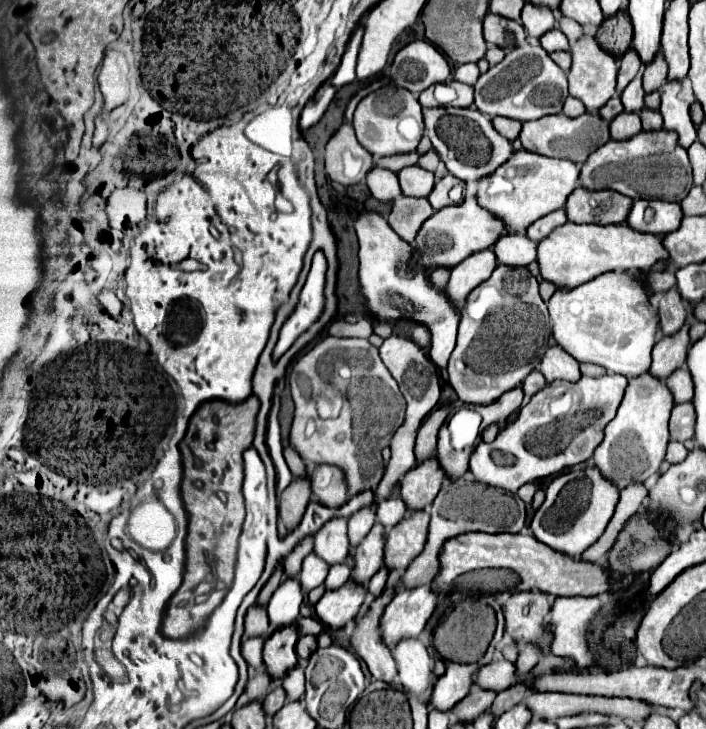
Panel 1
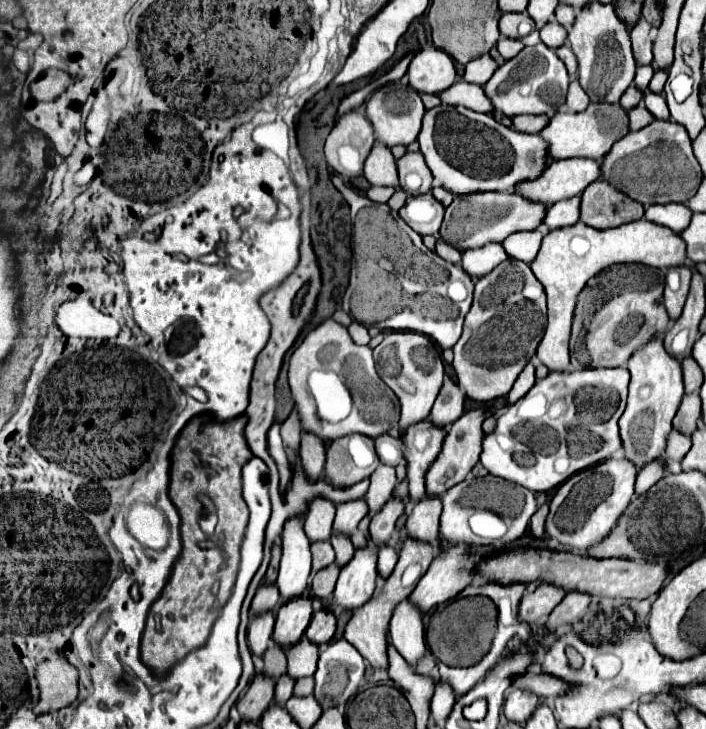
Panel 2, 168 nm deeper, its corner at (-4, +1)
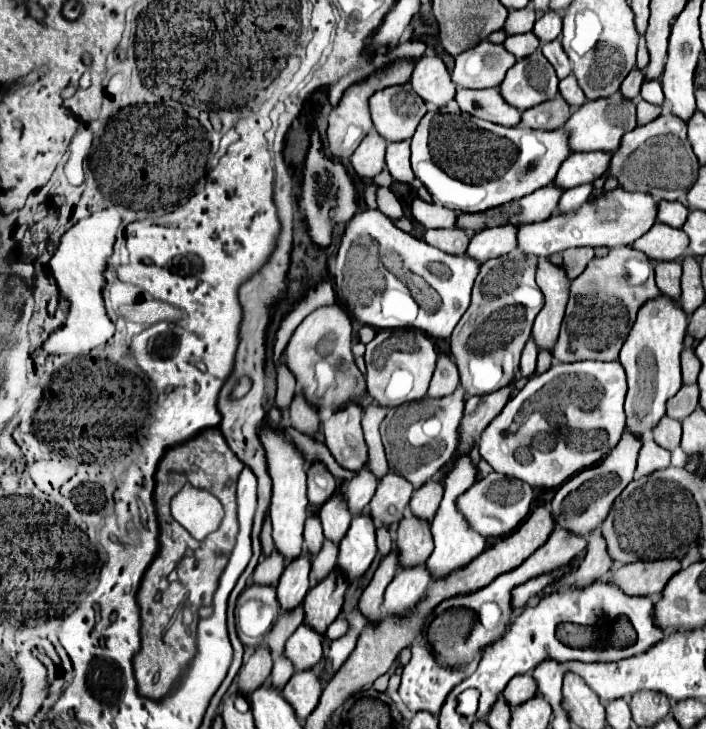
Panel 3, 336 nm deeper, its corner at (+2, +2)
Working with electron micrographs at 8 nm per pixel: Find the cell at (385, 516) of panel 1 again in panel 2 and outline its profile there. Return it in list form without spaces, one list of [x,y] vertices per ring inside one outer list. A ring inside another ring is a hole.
[[[424,419],[416,425],[410,425],[402,435],[404,459],[408,469],[406,479],[410,489],[410,501],[414,503],[418,503],[426,495],[424,473],[428,471],[428,465],[432,465],[432,461],[436,461],[436,457],[440,455],[440,445],[444,443],[446,433],[448,431],[444,427],[438,427],[430,419]]]

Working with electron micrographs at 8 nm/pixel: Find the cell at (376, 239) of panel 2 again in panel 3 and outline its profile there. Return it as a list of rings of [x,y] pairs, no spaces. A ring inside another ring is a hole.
[[[358,208],[340,238],[340,246],[332,262],[332,274],[338,304],[344,306],[358,324],[378,330],[416,328],[426,332],[430,338],[446,340],[470,304],[470,290],[478,274],[478,262],[464,254],[446,254],[426,244],[422,238],[400,230],[378,208]]]

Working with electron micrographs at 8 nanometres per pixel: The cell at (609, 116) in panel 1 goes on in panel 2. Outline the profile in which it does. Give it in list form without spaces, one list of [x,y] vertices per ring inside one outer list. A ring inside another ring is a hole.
[[[630,85],[630,89],[620,99],[620,105],[630,111],[630,109],[634,109],[642,101],[642,97],[644,97],[644,93],[640,93],[640,89],[636,89],[634,85]]]

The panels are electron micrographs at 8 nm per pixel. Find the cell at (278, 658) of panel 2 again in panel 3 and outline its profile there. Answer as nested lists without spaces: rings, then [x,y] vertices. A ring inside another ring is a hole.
[[[296,608],[292,612],[284,612],[280,614],[280,618],[276,620],[274,628],[268,634],[268,648],[272,654],[272,660],[278,660],[284,652],[284,642],[290,638],[290,634],[302,624],[304,620],[304,612],[302,608]]]

